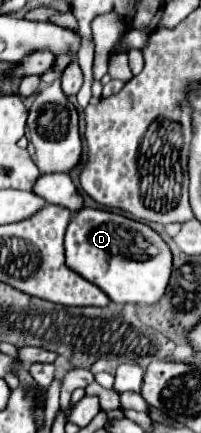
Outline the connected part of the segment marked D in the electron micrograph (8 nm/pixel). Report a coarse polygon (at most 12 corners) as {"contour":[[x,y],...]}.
{"contour":[[80,208],[68,268],[112,302],[154,304],[170,248],[144,222]]}

